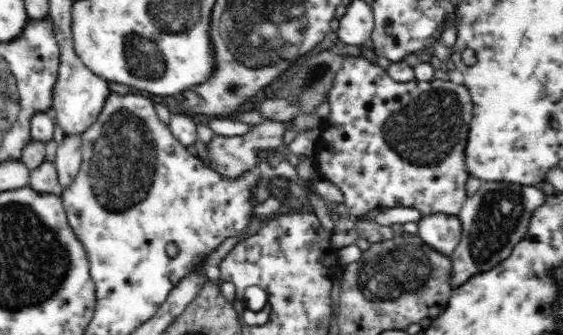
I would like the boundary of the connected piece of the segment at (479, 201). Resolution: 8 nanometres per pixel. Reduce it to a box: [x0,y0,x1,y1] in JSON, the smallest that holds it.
[449,181,544,287]

